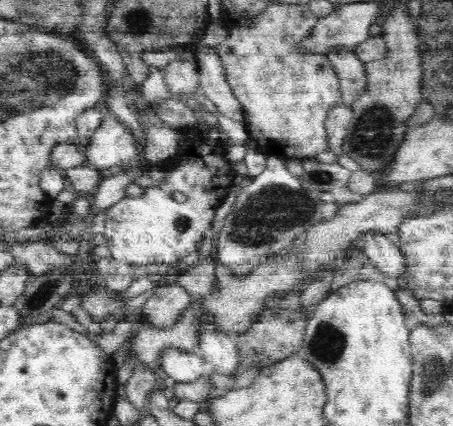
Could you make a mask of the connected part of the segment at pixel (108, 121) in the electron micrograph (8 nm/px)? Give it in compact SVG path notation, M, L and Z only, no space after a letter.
M110 114L101 121L91 136L89 143L83 148L87 165L102 173L108 173L113 165L125 165L136 158L137 138Z

